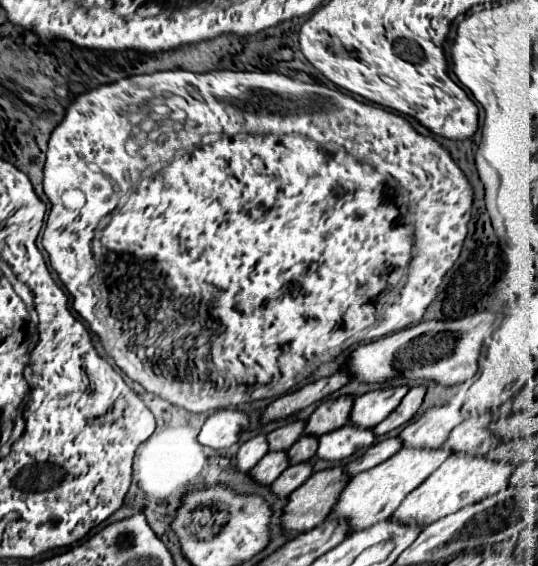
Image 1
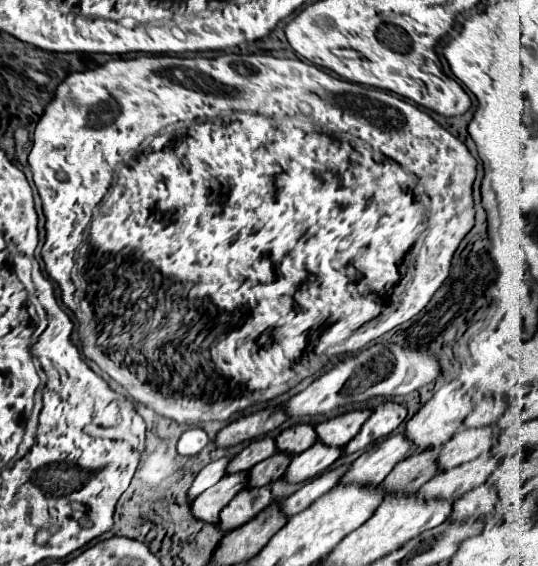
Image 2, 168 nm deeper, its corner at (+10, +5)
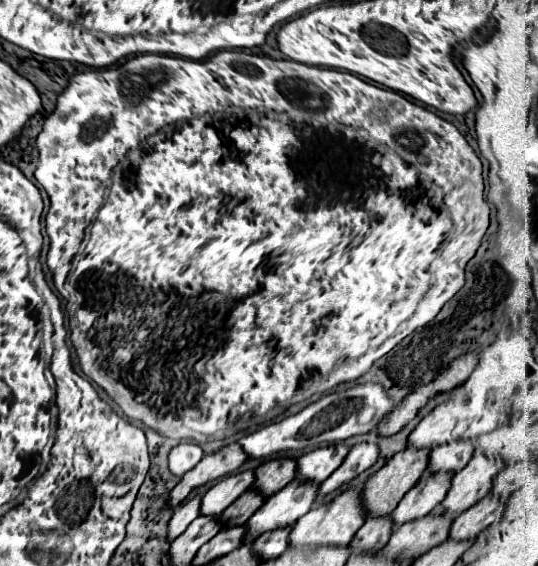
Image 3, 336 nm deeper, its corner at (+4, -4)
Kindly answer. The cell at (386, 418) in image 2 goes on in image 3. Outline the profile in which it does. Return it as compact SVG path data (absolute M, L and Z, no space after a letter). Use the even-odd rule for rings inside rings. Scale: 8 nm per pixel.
M358 444L358 446L350 448L350 452L344 458L344 462L340 464L340 468L336 468L336 472L332 472L332 476L328 476L328 480L324 480L324 484L320 484L318 498L324 500L328 494L340 490L342 486L346 486L348 482L358 478L364 470L368 470L376 462L376 458L378 458L378 448L374 444Z

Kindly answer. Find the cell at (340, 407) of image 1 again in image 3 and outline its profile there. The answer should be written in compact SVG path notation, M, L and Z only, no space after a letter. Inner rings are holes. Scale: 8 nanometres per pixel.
M270 460L264 462L254 470L254 482L250 490L262 494L264 498L274 496L280 492L286 484L292 482L292 476L296 474L296 462L294 460Z

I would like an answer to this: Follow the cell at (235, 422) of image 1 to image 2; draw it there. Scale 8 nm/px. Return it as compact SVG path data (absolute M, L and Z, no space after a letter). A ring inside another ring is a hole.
M190 427L188 431L182 433L180 441L178 441L178 453L180 455L194 455L198 453L202 447L206 447L206 443L210 441L208 433L200 427Z

